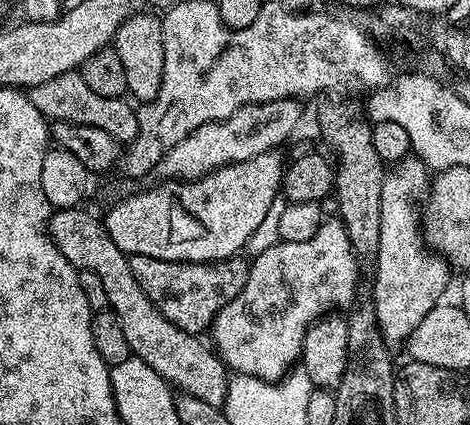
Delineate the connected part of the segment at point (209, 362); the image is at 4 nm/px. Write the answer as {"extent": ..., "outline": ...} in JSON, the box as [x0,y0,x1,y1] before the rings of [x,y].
{"extent":[47,205,230,408],"outline":[[[77,205],[51,212],[47,232],[58,245],[62,257],[66,257],[66,261],[70,261],[80,271],[98,273],[102,289],[106,289],[108,307],[122,325],[122,333],[126,336],[131,354],[148,362],[169,384],[180,386],[181,392],[223,408],[230,378],[229,368],[224,366],[223,359],[207,342],[203,343],[200,335],[191,335],[178,329],[178,325],[174,325],[153,305],[134,277],[134,269],[130,269],[129,256],[118,249],[114,241],[110,241],[110,233],[104,228],[103,218],[99,214],[91,215],[82,208]]]}

